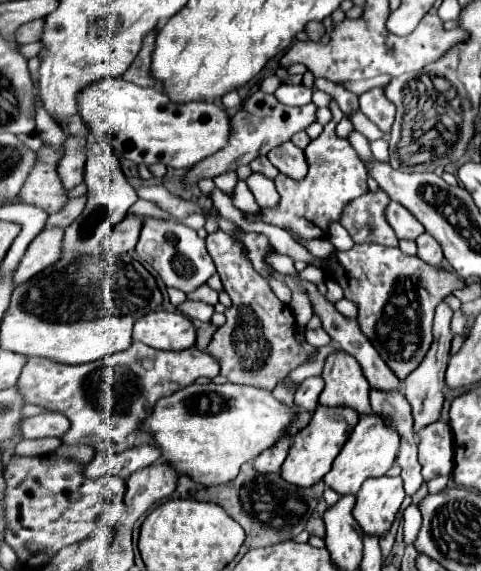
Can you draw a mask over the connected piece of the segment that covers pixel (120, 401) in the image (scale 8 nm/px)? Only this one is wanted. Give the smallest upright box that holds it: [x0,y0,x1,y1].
[17,343,219,455]

